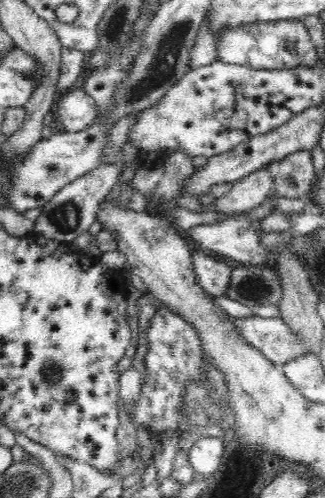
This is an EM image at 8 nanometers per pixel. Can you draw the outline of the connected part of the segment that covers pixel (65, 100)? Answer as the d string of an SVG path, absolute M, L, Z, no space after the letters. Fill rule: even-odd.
M83 87L58 96L54 104L54 113L69 135L92 126L98 111L95 99Z

